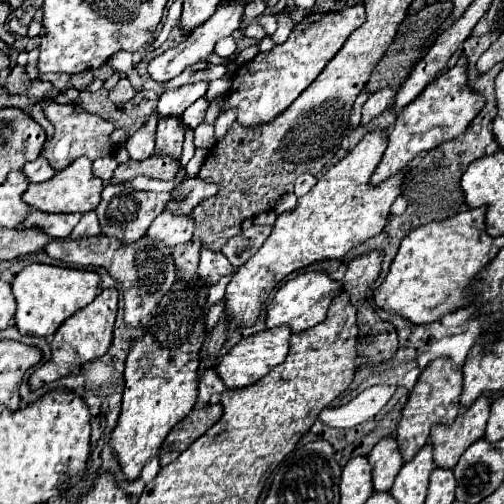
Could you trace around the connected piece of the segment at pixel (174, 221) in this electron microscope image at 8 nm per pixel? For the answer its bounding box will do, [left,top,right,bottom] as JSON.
[147,211,195,247]

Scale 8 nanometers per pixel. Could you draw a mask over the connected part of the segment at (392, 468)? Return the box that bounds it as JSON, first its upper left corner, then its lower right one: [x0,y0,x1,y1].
[367,437,403,491]

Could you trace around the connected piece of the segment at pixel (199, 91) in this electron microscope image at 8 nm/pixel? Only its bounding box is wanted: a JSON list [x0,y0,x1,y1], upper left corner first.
[159,81,209,117]

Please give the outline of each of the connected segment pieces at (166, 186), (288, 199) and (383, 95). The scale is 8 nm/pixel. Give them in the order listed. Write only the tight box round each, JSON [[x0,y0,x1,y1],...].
[[133,175,189,191],[275,193,297,215],[361,87,397,125]]

